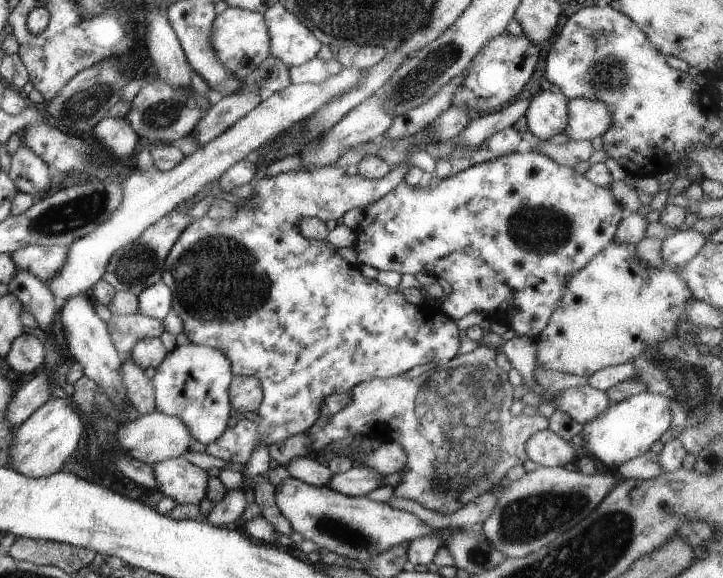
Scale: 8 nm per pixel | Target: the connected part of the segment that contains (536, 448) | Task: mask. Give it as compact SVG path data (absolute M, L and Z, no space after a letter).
M550 429L535 432L525 444L527 458L543 467L563 467L578 460L578 447Z

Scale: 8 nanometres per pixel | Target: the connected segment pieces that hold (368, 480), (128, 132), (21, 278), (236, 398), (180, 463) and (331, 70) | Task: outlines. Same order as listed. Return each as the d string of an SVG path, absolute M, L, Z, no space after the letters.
M354 465L343 473L334 473L330 477L330 482L327 485L336 492L342 493L351 497L364 497L370 491L382 486L380 481L384 479L384 476L380 473L374 472L374 469L370 467L361 467L360 465Z
M106 116L94 127L92 135L100 145L118 159L130 158L139 149L140 138L124 117L109 118Z
M17 270L8 286L9 292L20 299L24 308L34 315L38 327L46 332L60 312L60 302L50 292L44 280L35 274Z
M234 375L229 386L229 395L234 410L246 414L256 411L263 401L263 386L256 377Z
M180 457L171 458L151 466L157 482L156 490L175 500L178 505L198 505L207 498L209 476L206 470Z
M314 57L300 66L289 67L289 79L292 85L300 83L320 84L328 77L338 74L344 67L336 57L327 61Z

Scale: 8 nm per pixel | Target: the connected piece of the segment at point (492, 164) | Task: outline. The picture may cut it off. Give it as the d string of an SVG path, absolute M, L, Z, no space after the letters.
M514 151L510 154L502 155L494 160L486 160L476 164L470 164L464 170L458 171L449 177L445 177L434 187L411 186L402 181L396 188L388 194L379 198L376 202L370 203L364 208L362 222L356 228L356 251L358 263L368 264L380 270L395 270L400 274L416 274L426 270L436 279L444 278L450 286L452 292L437 306L437 308L449 316L451 319L460 320L470 312L483 312L499 321L507 319L506 324L514 329L521 337L536 337L546 328L550 315L558 308L559 300L562 298L563 290L573 274L576 274L583 266L586 266L590 259L598 254L609 242L613 241L618 223L626 215L626 210L614 198L609 188L600 188L597 184L590 182L585 175L573 171L573 168L558 164L548 156L536 151L519 153Z

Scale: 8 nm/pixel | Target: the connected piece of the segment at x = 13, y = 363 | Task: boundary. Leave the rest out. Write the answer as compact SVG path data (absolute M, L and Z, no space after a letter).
M22 333L14 339L5 359L16 372L37 372L44 363L43 344L35 336Z

